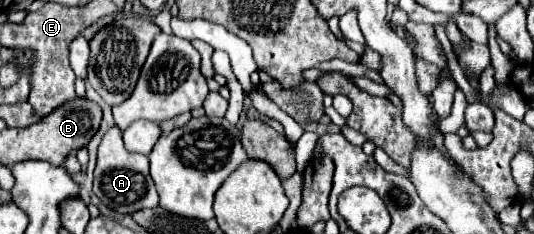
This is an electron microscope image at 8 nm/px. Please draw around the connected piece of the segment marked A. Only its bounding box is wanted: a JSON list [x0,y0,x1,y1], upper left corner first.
[94,125,158,215]

